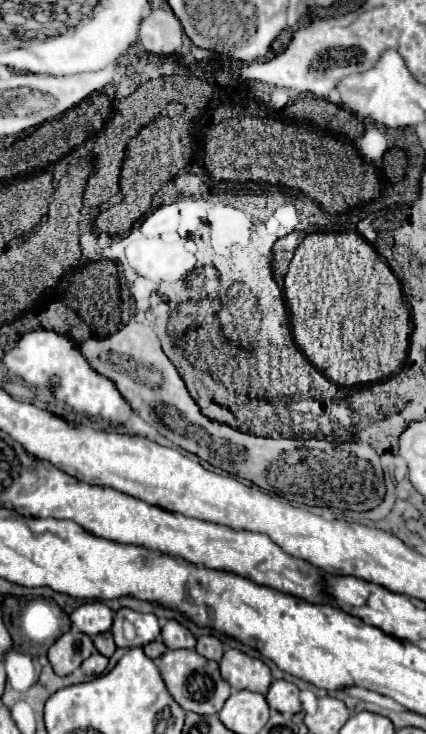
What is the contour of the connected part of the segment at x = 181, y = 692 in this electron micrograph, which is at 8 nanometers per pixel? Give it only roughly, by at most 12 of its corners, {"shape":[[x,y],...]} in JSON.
{"shape":[[194,649],[156,659],[184,711],[212,715],[230,697],[218,663]]}

